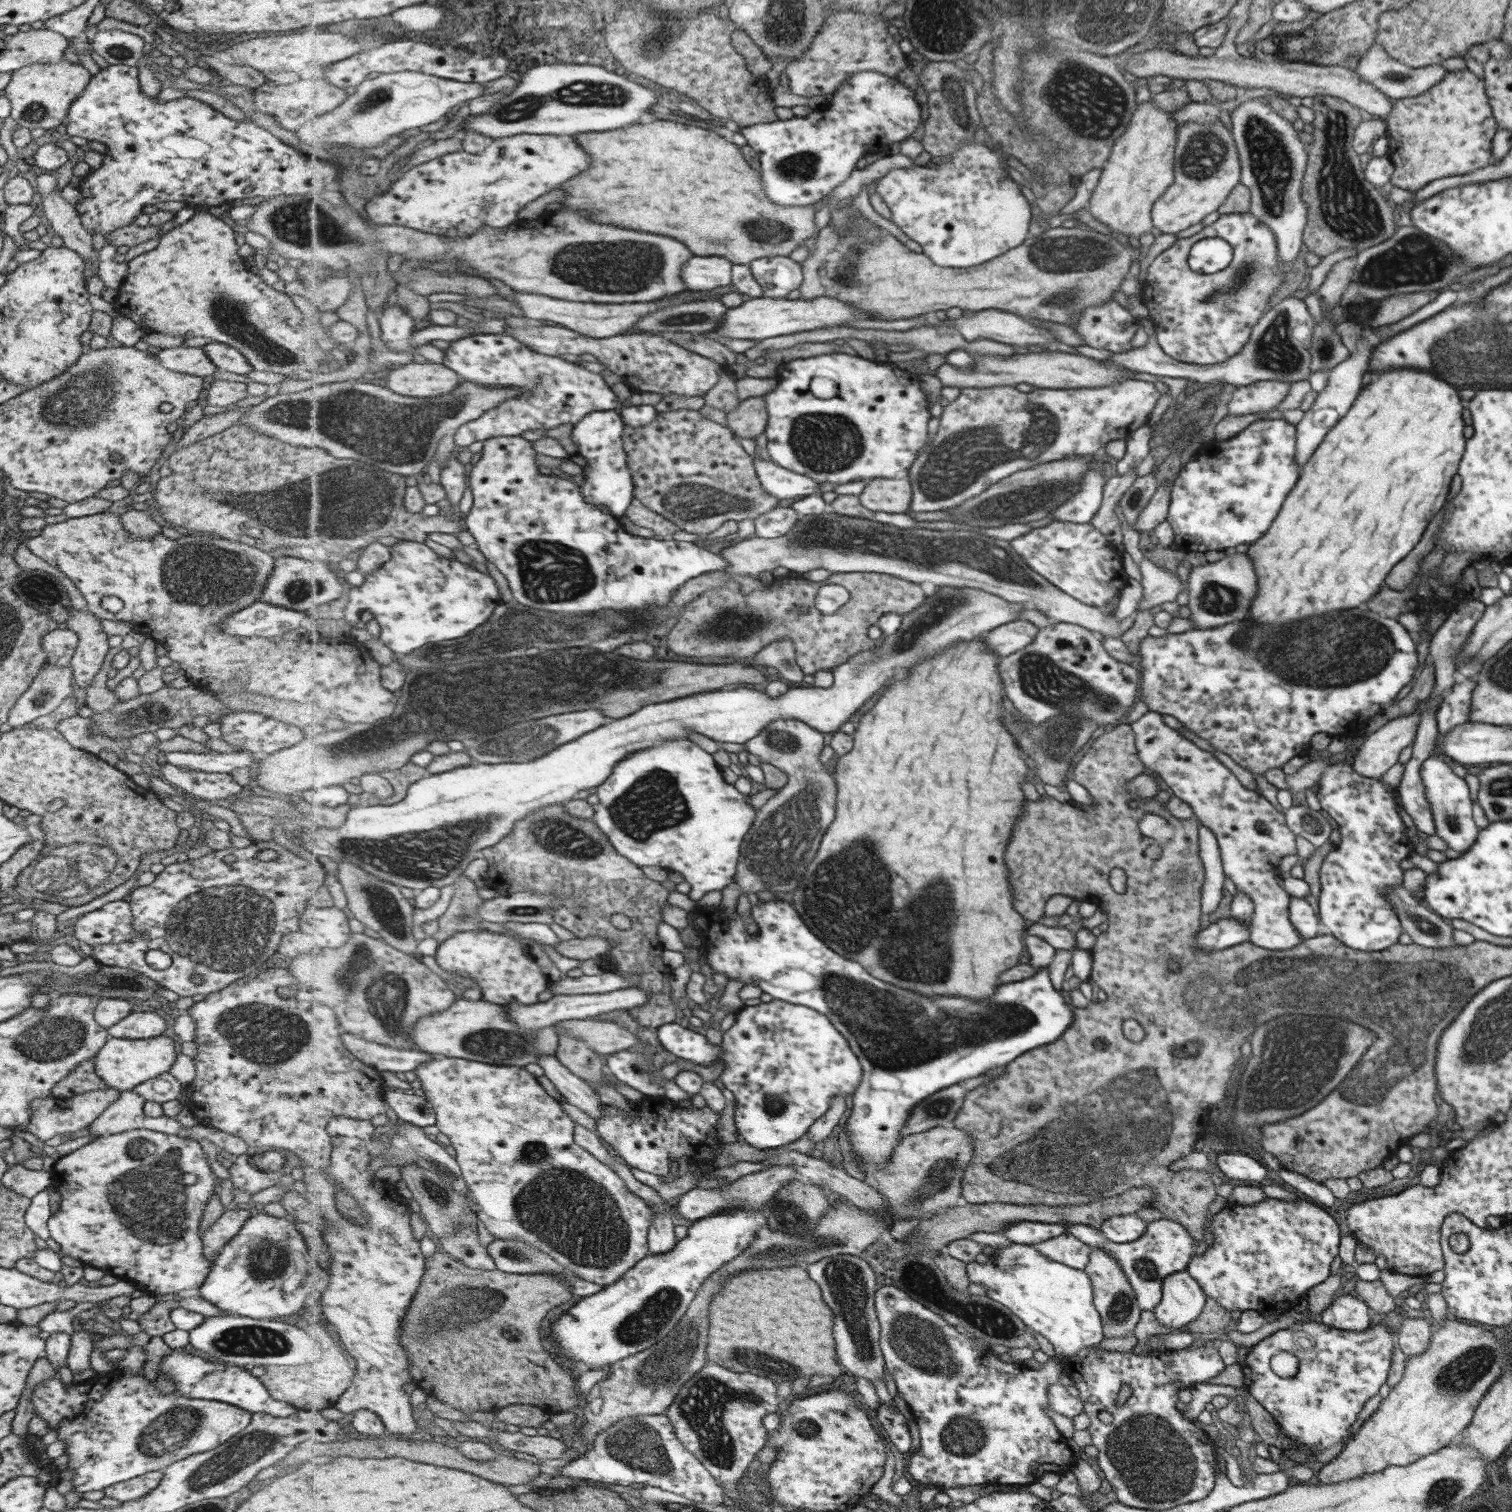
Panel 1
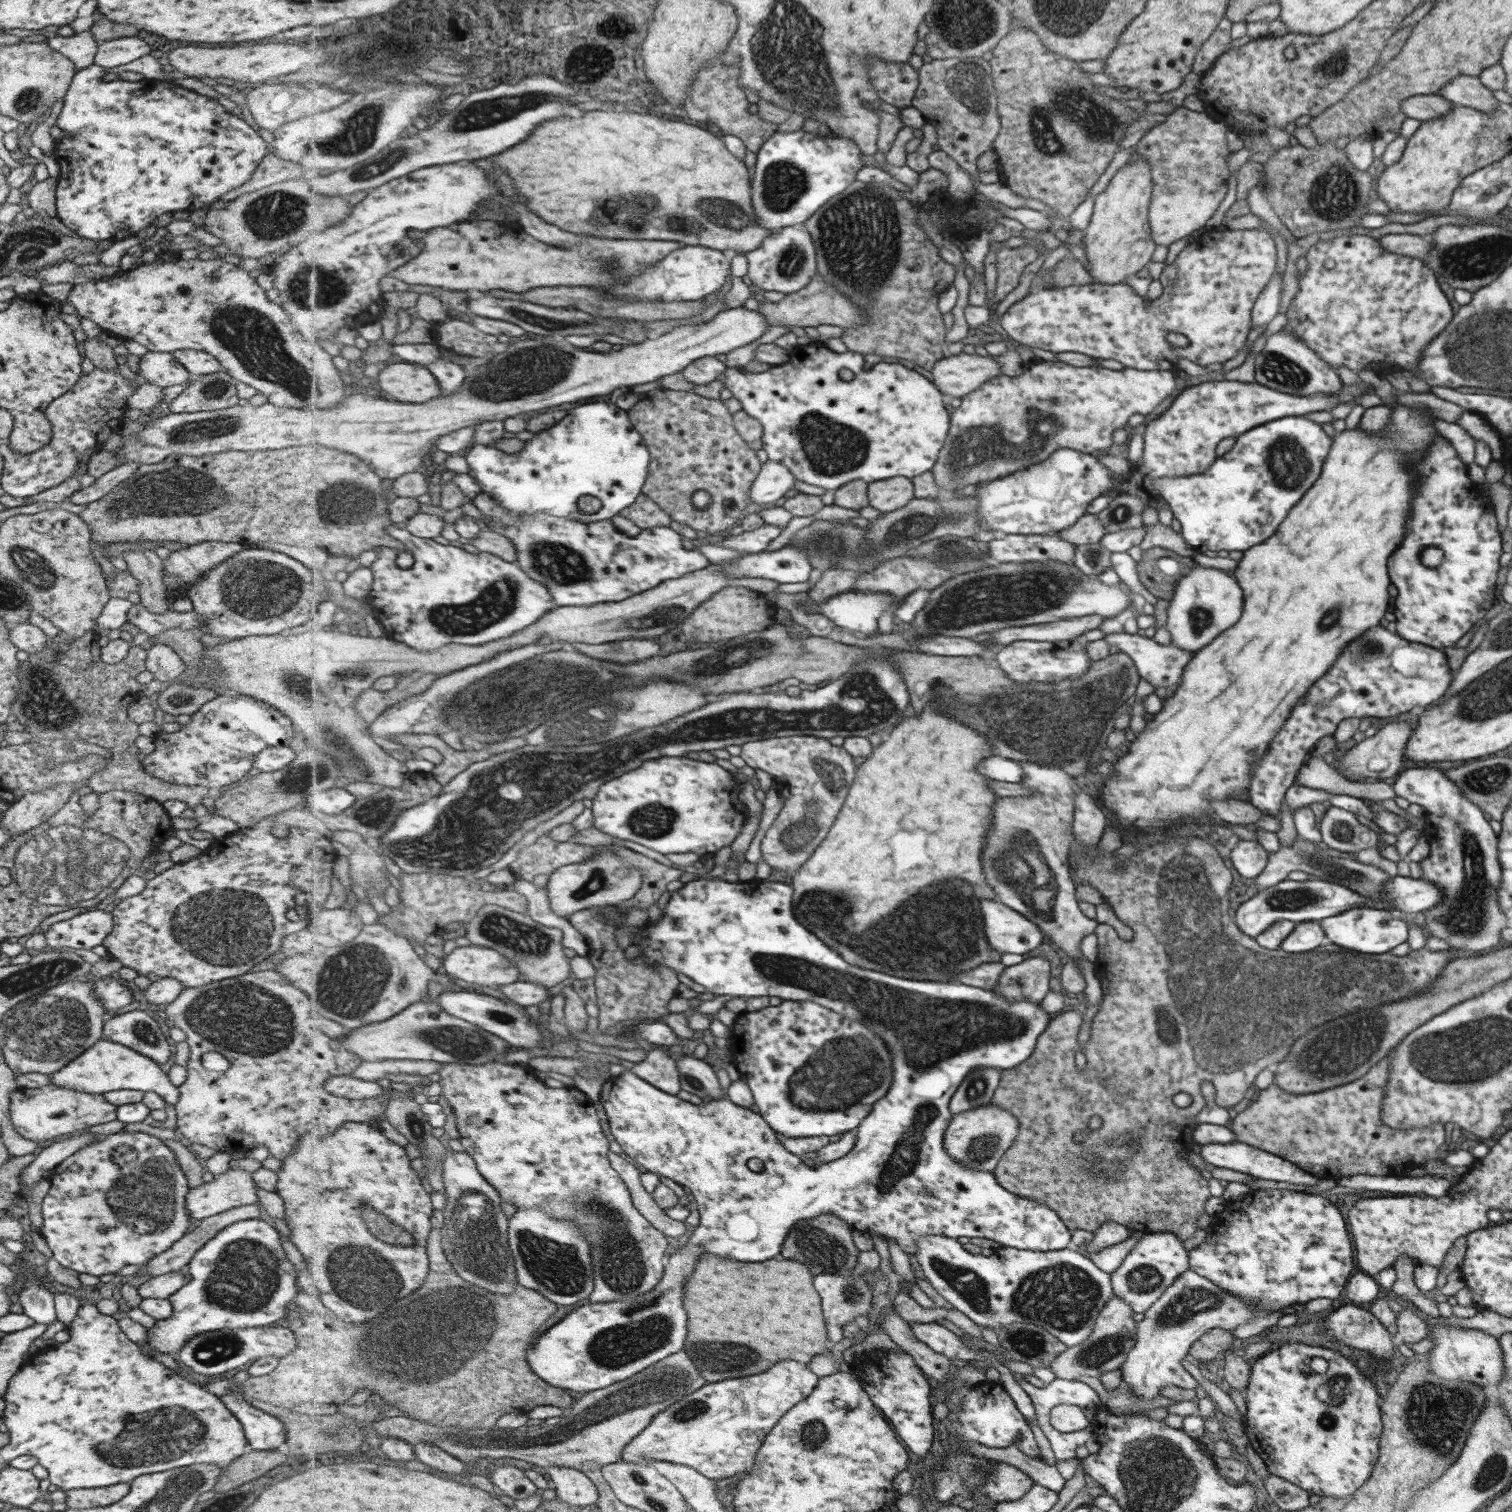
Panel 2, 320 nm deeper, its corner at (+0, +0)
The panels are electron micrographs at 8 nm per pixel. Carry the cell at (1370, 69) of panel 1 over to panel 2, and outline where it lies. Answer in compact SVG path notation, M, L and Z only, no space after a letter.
M1458 76L1438 90L1437 95L1453 102L1454 105L1476 108L1480 112L1491 112L1501 103L1492 96L1492 91L1483 86L1476 76Z

